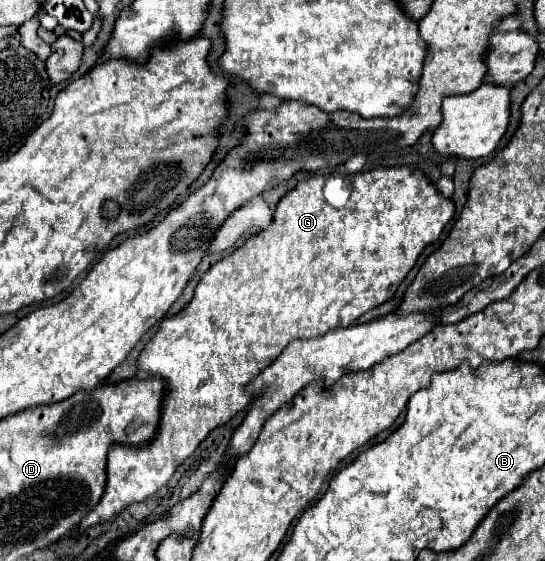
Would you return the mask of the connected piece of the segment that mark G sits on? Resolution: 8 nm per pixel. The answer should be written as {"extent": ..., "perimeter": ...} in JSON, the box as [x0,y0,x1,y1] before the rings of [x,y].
{"extent":[73,166,453,538],"perimeter":[[[397,166],[391,168],[377,167],[369,170],[368,172],[362,171],[351,178],[351,196],[349,196],[349,202],[343,206],[343,208],[331,208],[323,196],[323,184],[325,184],[325,178],[323,176],[313,176],[309,180],[303,180],[299,182],[291,192],[285,194],[285,198],[279,200],[277,208],[275,208],[275,216],[273,216],[273,222],[269,224],[269,228],[265,228],[263,232],[251,236],[245,240],[243,246],[235,248],[233,254],[221,258],[219,262],[215,262],[205,274],[203,278],[199,280],[197,288],[195,288],[195,294],[193,294],[193,300],[175,316],[171,318],[165,318],[159,326],[159,330],[155,332],[155,336],[147,342],[147,346],[143,348],[143,352],[139,354],[137,358],[137,376],[143,374],[143,378],[157,378],[165,384],[165,396],[161,400],[161,418],[159,418],[159,428],[157,428],[157,434],[155,438],[145,444],[145,446],[127,446],[127,444],[115,444],[111,450],[109,450],[109,458],[107,458],[107,484],[105,484],[105,492],[101,496],[101,502],[79,522],[79,526],[73,530],[73,536],[79,538],[83,532],[87,532],[91,526],[97,526],[97,524],[105,524],[107,520],[111,520],[115,514],[119,514],[121,510],[129,508],[131,504],[137,504],[137,502],[143,502],[145,498],[153,496],[159,488],[163,488],[167,484],[167,480],[173,476],[175,468],[185,460],[189,458],[195,448],[205,440],[205,436],[219,424],[225,424],[231,416],[235,416],[239,410],[245,408],[245,384],[251,382],[263,368],[271,366],[271,362],[281,354],[281,350],[287,348],[287,344],[295,338],[301,338],[301,340],[309,340],[309,338],[319,338],[321,334],[327,334],[331,330],[337,330],[337,328],[347,328],[351,326],[361,314],[365,314],[367,310],[383,304],[385,300],[389,300],[397,286],[403,282],[403,278],[407,276],[407,272],[415,266],[419,254],[423,252],[423,248],[435,240],[439,240],[441,236],[441,230],[445,228],[445,224],[451,220],[453,216],[453,202],[451,198],[445,198],[441,196],[435,186],[423,176],[421,170],[417,168],[411,168],[411,166]]]}

